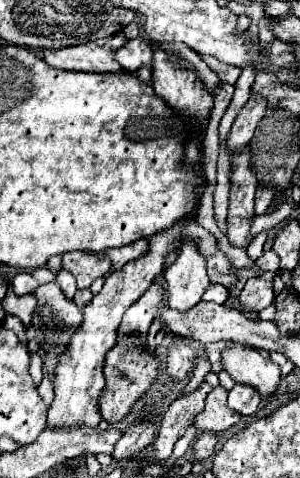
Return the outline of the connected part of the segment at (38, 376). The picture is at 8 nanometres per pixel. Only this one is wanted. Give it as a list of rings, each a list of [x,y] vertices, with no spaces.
[[[37,352],[32,353],[31,358],[33,354],[37,354],[37,357],[34,357],[32,359],[30,363],[29,372],[31,373],[31,377],[33,379],[33,383],[35,383],[35,386],[39,387],[43,378],[43,375],[42,375],[43,363],[41,361],[41,356]]]

